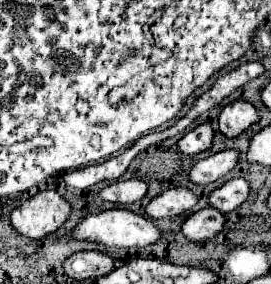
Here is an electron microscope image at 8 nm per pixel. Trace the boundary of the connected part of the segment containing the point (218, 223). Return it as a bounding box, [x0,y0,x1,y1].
[181,207,225,241]

